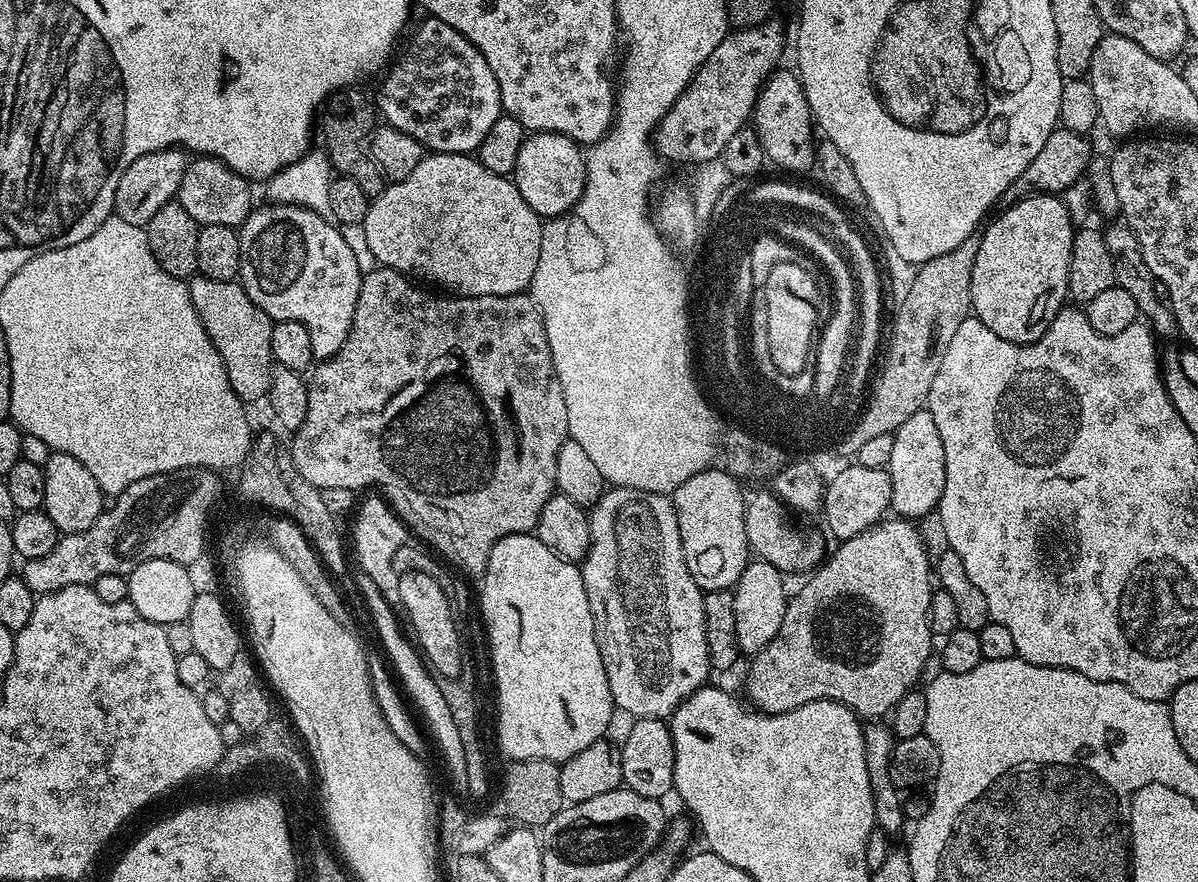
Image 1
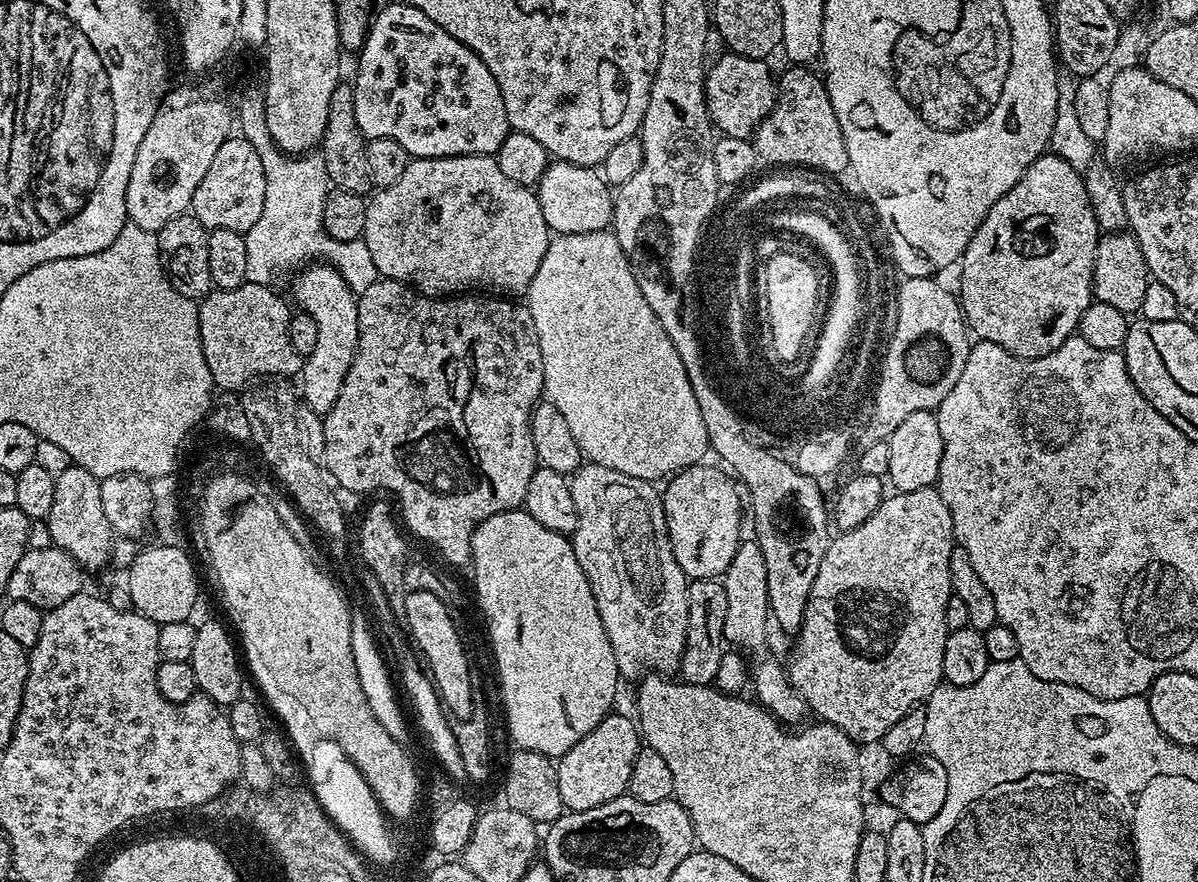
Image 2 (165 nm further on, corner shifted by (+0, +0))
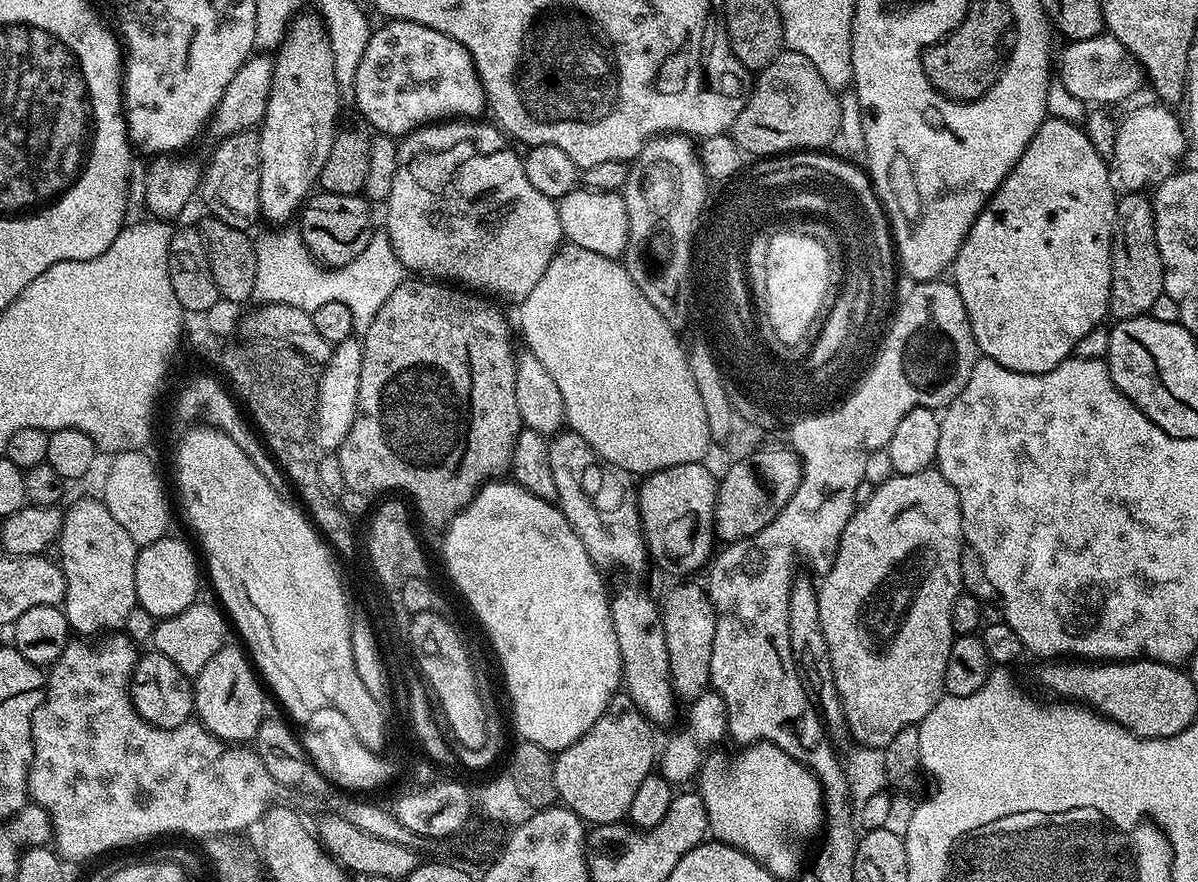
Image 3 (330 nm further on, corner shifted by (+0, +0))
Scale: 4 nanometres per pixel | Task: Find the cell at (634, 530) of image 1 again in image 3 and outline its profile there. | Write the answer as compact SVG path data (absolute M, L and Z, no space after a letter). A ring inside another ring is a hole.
M571 430L557 432L548 440L548 449L558 507L570 526L574 526L578 538L582 538L586 554L590 554L594 563L604 570L621 564L628 572L642 571L650 557L644 545L633 477L603 460L578 433Z

